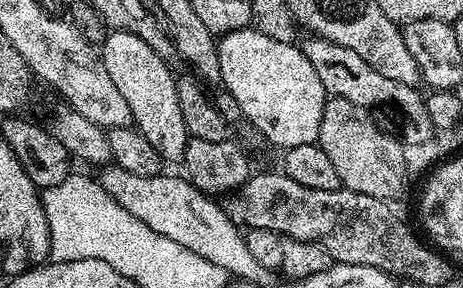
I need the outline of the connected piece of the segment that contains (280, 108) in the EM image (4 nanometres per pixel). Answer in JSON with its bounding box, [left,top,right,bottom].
[217,29,327,149]

